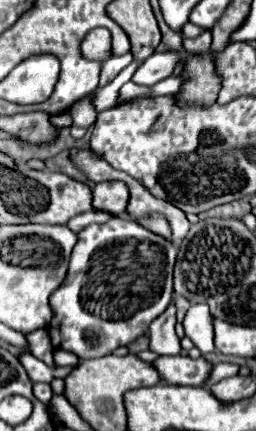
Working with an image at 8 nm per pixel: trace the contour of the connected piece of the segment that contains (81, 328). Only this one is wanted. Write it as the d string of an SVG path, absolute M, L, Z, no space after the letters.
M112 217L104 225L88 225L78 233L64 283L50 295L52 321L48 333L54 349L72 351L80 361L106 357L114 349L148 333L148 325L172 301L172 269L176 247L132 221Z

